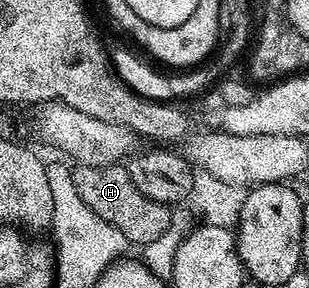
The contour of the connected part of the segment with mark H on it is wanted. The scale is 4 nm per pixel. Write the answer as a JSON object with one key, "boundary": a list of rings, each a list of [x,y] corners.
{"boundary":[[[82,164],[72,168],[74,178],[74,190],[78,190],[78,198],[102,218],[102,222],[110,222],[114,230],[124,235],[129,245],[148,244],[155,246],[158,238],[166,234],[166,230],[172,221],[173,209],[162,202],[148,198],[135,186],[133,179],[128,173],[127,167],[120,164],[107,164],[99,168]]]}

